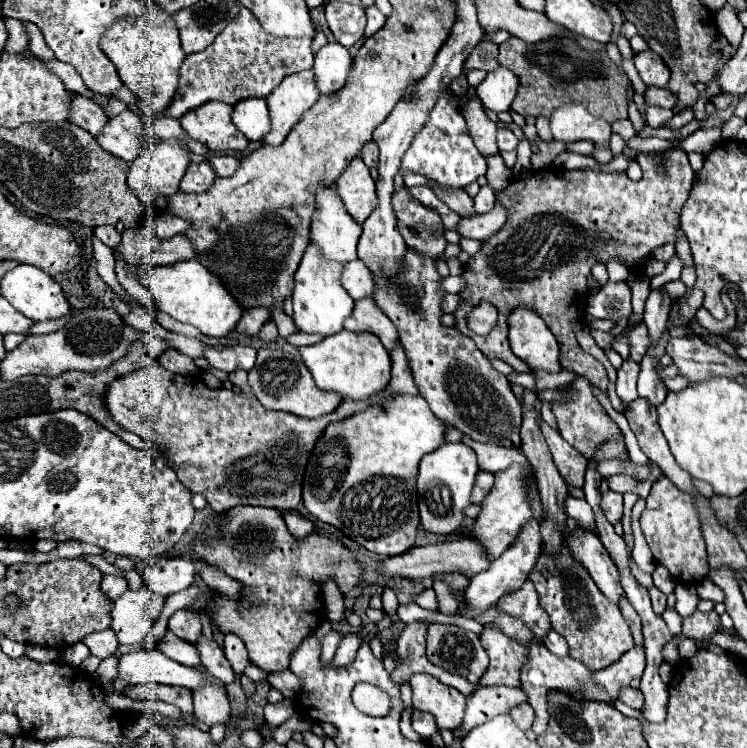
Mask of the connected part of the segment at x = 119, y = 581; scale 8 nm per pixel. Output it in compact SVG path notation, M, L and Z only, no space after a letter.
M104 575L102 583L100 583L104 595L108 595L110 599L120 597L124 591L128 591L128 583L122 575Z

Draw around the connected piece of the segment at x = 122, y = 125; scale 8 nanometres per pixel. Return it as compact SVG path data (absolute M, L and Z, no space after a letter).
M126 109L124 113L108 119L102 133L96 135L96 141L100 141L100 147L104 147L104 151L130 163L140 153L140 131L140 117Z

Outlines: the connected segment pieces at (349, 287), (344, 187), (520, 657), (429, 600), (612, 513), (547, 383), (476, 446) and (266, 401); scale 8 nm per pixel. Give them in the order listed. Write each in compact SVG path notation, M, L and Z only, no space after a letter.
M360 259L346 263L344 271L342 271L342 287L348 291L348 295L354 301L370 297L374 291L370 269Z
M354 157L348 169L338 177L338 191L342 201L346 201L346 209L354 221L364 223L364 219L376 207L376 187L368 167L360 157Z
M488 625L488 629L482 631L480 641L490 657L488 671L482 675L480 685L520 687L520 671L524 661L528 661L528 645L504 635L494 625Z
M426 589L424 593L420 593L416 597L416 603L424 609L430 609L430 611L438 611L438 599L436 599L436 593L434 589Z
M606 491L602 493L602 511L606 515L606 519L614 525L616 521L622 519L622 493L616 493L616 491Z
M560 371L560 373L536 373L536 381L538 381L538 391L542 389L556 389L560 385L566 385L570 381L574 381L578 375L574 371Z
M466 437L464 443L476 451L480 469L490 471L490 473L502 471L502 463L516 463L516 461L526 463L520 449L508 449L508 447L500 447L500 445L484 445L484 443L472 441L470 437Z
M268 347L258 349L258 359L256 359L254 369L248 373L248 383L252 385L256 399L266 409L278 409L278 411L286 411L286 413L306 417L306 419L330 415L342 403L340 395L336 395L332 391L320 391L316 387L316 383L312 383L312 375L304 367L302 361L288 359L278 349L268 349Z

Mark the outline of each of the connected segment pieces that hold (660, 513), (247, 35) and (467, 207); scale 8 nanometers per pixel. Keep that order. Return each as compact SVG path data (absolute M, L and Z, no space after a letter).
M666 477L658 479L646 499L646 509L640 515L640 525L656 563L664 565L678 583L700 583L706 579L710 570L706 545L700 533L698 513L688 493L678 491Z
M238 5L238 15L224 27L224 31L214 39L214 43L210 47L206 47L200 53L192 53L184 59L182 69L180 69L180 89L172 101L172 105L166 109L166 115L180 119L186 111L192 111L208 101L224 101L228 105L236 105L242 99L250 99L250 97L268 97L278 85L280 81L290 75L290 73L298 73L304 69L310 69L314 65L314 53L312 53L312 37L304 37L304 39L280 39L270 35L268 31L264 31L262 23L256 19L256 15L252 15L252 11L244 9L242 5Z
M450 189L450 191L436 191L436 195L458 215L470 217L476 215L474 211L474 199L464 189Z

